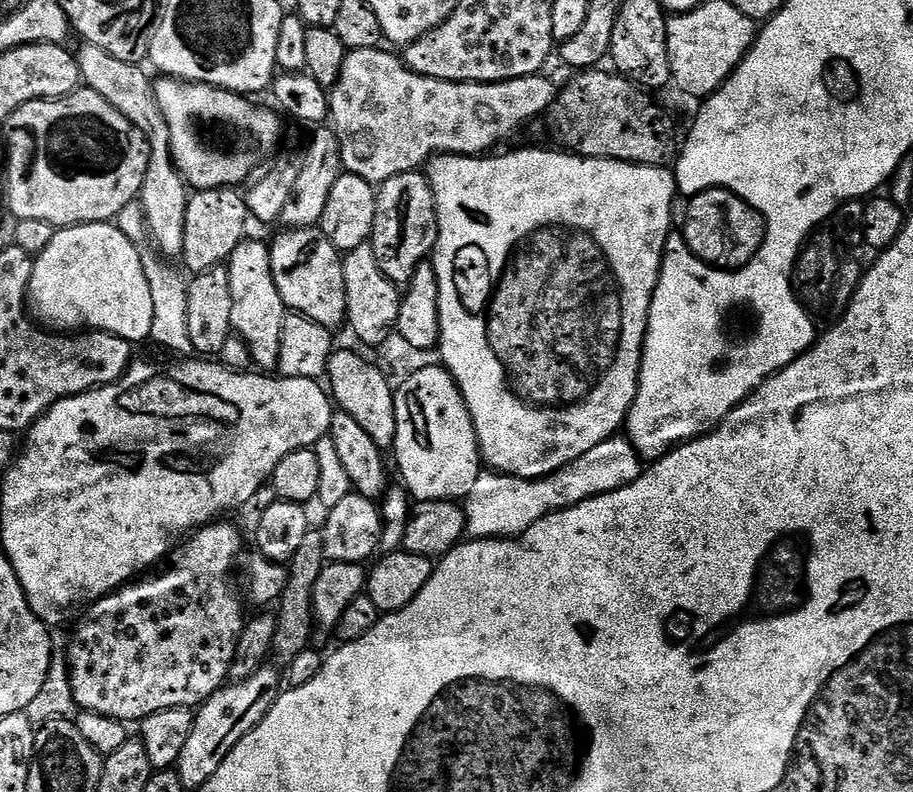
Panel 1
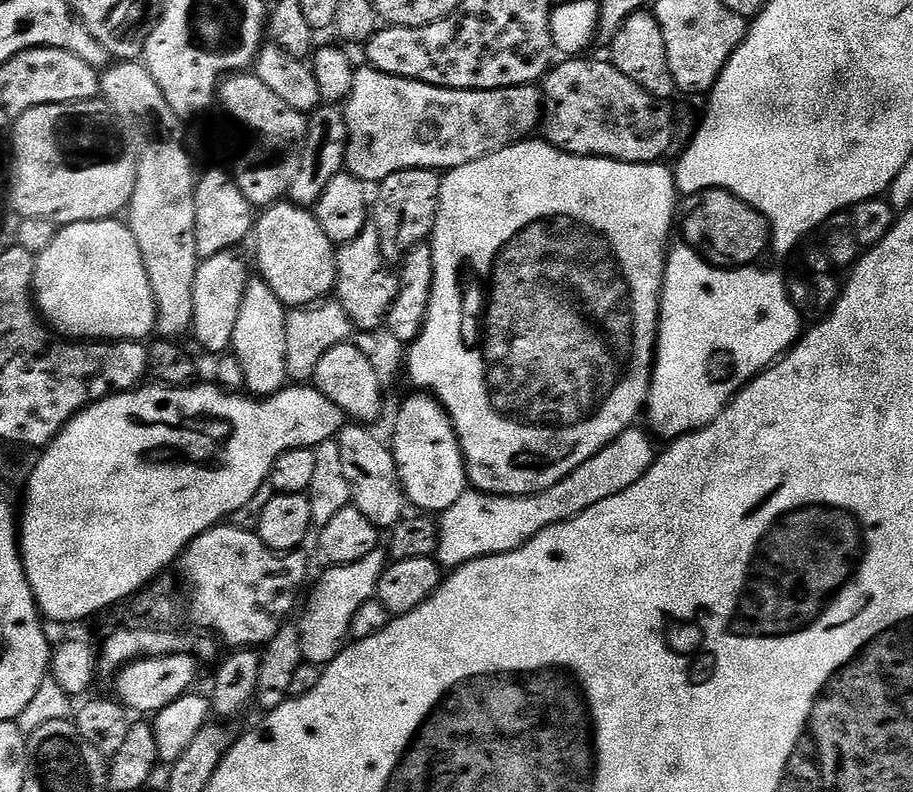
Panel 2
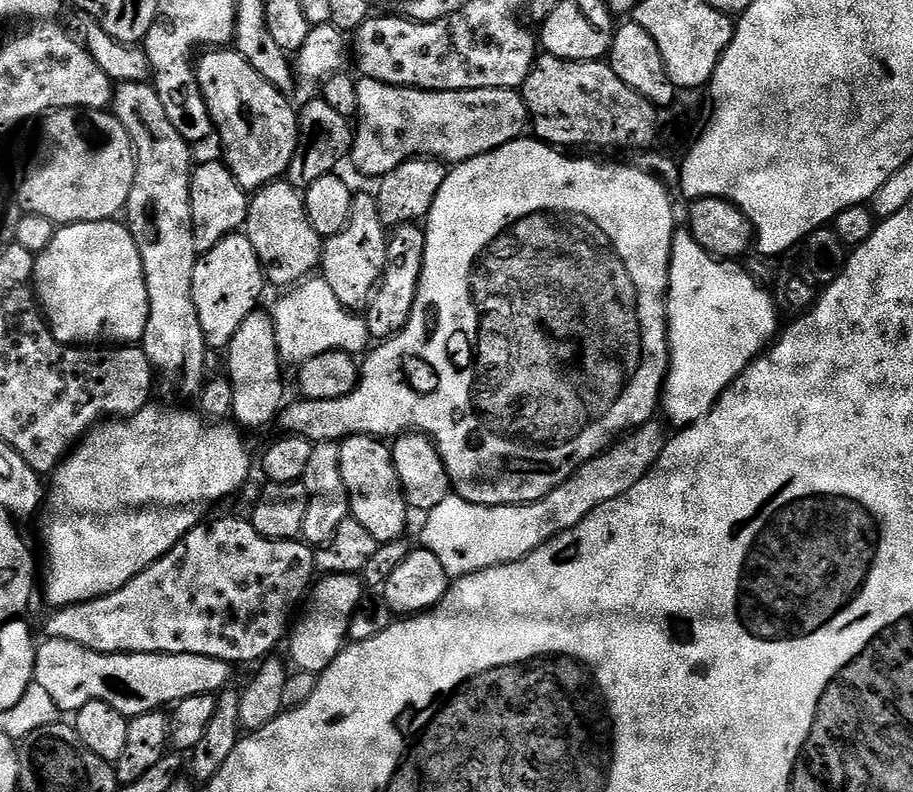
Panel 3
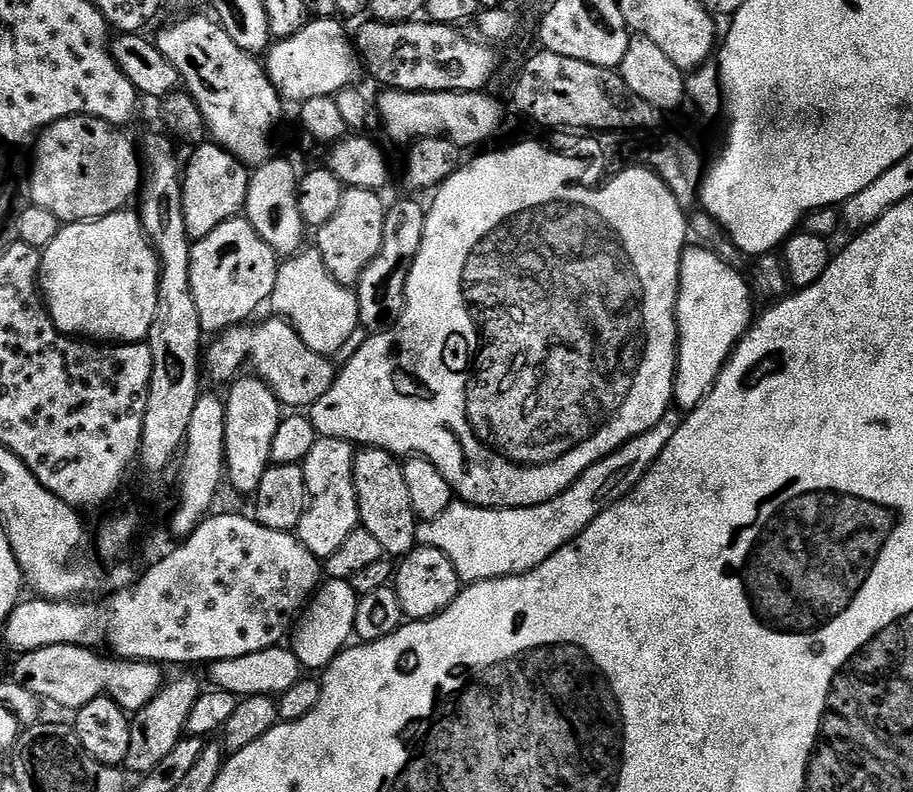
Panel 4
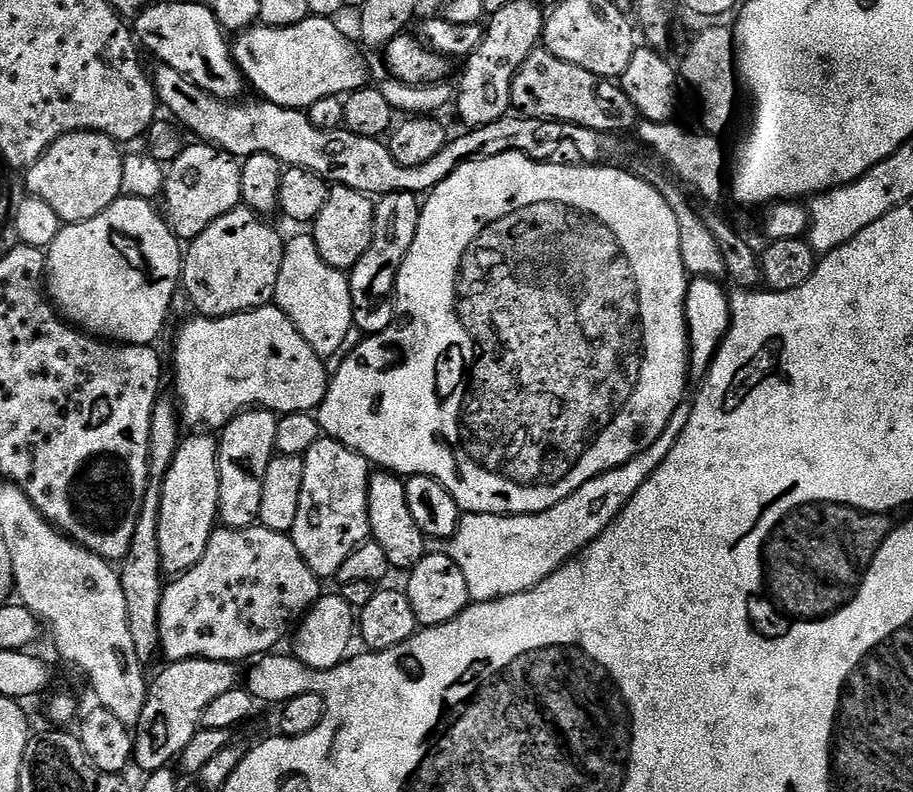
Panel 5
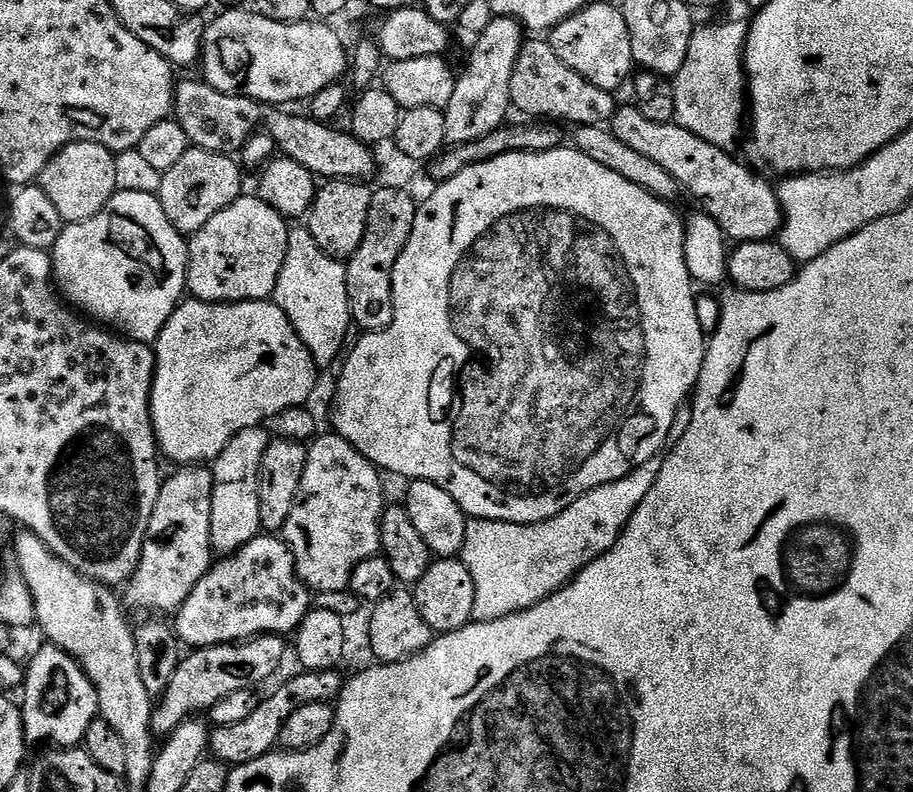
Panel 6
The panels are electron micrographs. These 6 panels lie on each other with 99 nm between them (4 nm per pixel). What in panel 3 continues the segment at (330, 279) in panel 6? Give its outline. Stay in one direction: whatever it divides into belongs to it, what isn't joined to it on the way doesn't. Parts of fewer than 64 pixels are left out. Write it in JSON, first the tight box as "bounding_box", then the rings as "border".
{"bounding_box":[270,278,369,366],"border":[[[309,278],[285,292],[288,293],[277,302],[276,309],[270,312],[280,358],[285,365],[299,366],[327,352],[364,354],[369,351],[367,319],[344,308],[323,278]]]}

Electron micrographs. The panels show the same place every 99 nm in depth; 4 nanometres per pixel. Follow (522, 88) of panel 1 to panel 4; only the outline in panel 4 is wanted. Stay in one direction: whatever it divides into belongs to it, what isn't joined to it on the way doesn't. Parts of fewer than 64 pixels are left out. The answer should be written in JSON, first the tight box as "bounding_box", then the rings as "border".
{"bounding_box":[374,90,504,150],"border":[[[395,90],[381,91],[381,96],[375,97],[374,103],[380,112],[380,123],[383,131],[388,131],[392,140],[397,140],[403,146],[411,145],[418,140],[431,136],[444,136],[454,142],[462,150],[468,150],[483,140],[488,140],[500,128],[504,120],[504,108],[487,91],[479,92],[397,92]]]}

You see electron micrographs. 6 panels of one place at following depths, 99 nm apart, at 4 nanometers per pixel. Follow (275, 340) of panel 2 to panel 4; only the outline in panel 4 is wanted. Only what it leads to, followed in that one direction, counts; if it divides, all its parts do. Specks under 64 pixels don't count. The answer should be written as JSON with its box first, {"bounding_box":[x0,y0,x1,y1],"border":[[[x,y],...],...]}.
{"bounding_box":[224,374,282,497],"border":[[[252,374],[246,376],[234,380],[227,389],[224,466],[227,483],[232,483],[233,490],[251,497],[258,490],[258,482],[262,482],[262,474],[270,467],[270,445],[282,419],[282,405],[266,381]]]}

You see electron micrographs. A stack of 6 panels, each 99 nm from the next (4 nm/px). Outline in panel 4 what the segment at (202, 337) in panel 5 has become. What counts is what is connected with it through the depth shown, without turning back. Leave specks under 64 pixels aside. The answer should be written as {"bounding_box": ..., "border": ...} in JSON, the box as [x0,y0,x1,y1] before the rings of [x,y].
{"bounding_box":[206,318,338,410],"border":[[[271,318],[272,320],[264,320],[261,324],[257,322],[245,322],[235,328],[229,328],[226,332],[221,332],[215,337],[216,340],[212,345],[206,348],[206,372],[213,376],[218,383],[227,385],[241,375],[240,367],[243,364],[249,364],[251,371],[255,373],[259,379],[266,381],[270,386],[270,390],[278,399],[281,405],[290,407],[292,410],[308,410],[314,402],[318,402],[318,398],[322,398],[322,394],[326,394],[326,390],[330,390],[330,386],[336,380],[338,371],[337,365],[332,365],[333,361],[327,356],[319,356],[314,350],[310,350],[310,346],[306,346],[306,342],[302,342],[302,338],[298,338],[298,334],[288,324],[288,321],[279,318]]]}

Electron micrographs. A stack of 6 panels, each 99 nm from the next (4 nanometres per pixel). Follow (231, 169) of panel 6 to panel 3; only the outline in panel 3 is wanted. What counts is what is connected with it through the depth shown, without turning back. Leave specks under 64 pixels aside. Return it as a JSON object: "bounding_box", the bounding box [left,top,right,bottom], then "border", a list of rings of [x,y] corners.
{"bounding_box":[190,160,249,254],"border":[[[208,160],[205,164],[197,163],[192,170],[190,214],[194,222],[194,246],[200,254],[214,250],[214,246],[218,246],[222,238],[237,235],[248,221],[249,193],[238,186],[228,165],[216,160]]]}

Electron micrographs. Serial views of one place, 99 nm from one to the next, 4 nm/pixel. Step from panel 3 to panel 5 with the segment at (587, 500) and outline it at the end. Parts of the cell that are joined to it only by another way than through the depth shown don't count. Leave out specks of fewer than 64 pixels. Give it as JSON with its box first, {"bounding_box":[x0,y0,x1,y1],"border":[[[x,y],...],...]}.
{"bounding_box":[446,403,691,604],"border":[[[691,403],[680,404],[678,410],[674,410],[674,418],[670,418],[670,422],[666,422],[666,430],[662,430],[662,435],[651,446],[646,446],[646,450],[642,450],[642,454],[630,458],[630,462],[626,462],[598,478],[590,478],[590,482],[586,482],[586,486],[574,490],[574,494],[570,494],[570,498],[558,502],[558,506],[550,506],[550,510],[542,510],[538,514],[529,516],[495,516],[477,512],[461,515],[460,522],[456,525],[455,534],[447,541],[446,551],[450,558],[454,558],[454,562],[458,562],[458,570],[462,570],[462,574],[466,577],[469,601],[481,604],[529,592],[534,586],[538,586],[538,582],[550,578],[550,574],[554,574],[554,570],[558,570],[566,561],[578,555],[586,545],[598,539],[612,525],[612,521],[616,519],[619,512],[627,506],[630,498],[634,498],[638,486],[642,486],[642,482],[646,482],[646,478],[650,478],[650,474],[654,474],[654,470],[658,470],[658,466],[662,466],[662,462],[666,462],[666,454],[670,454],[670,450],[674,450],[674,442],[678,442],[678,434],[682,434],[682,430],[686,430],[686,422],[690,422],[691,413]]]}

